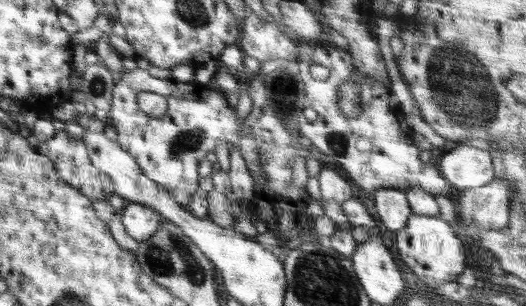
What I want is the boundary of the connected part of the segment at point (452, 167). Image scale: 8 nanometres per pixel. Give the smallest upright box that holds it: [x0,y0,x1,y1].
[436,143,495,192]

